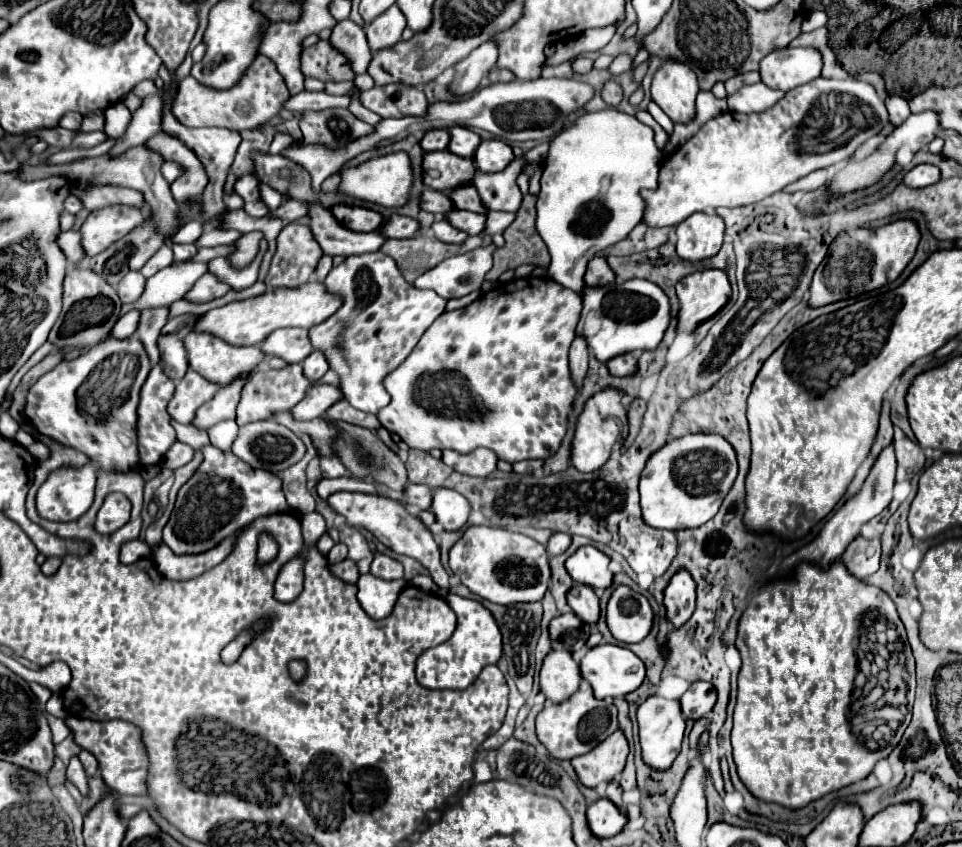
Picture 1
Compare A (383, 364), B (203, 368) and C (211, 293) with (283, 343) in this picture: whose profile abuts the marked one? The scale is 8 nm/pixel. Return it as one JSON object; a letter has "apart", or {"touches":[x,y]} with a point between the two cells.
{"A":{"touches":[310,340]},"B":{"touches":[263,351]},"C":"apart"}

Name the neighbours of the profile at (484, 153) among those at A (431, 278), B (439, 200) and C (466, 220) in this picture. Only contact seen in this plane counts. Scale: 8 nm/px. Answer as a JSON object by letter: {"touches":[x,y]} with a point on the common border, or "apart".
{"A":"apart","B":"apart","C":"apart"}

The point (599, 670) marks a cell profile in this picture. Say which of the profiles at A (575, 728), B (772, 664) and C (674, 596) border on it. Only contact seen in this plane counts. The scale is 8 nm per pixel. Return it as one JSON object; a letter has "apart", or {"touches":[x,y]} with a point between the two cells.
{"A":{"touches":[594,694]},"B":"apart","C":"apart"}

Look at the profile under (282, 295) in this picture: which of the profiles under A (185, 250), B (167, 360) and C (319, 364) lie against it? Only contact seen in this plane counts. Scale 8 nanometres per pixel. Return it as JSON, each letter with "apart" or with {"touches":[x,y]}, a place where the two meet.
{"A":"apart","B":{"touches":[194,324]},"C":"apart"}

